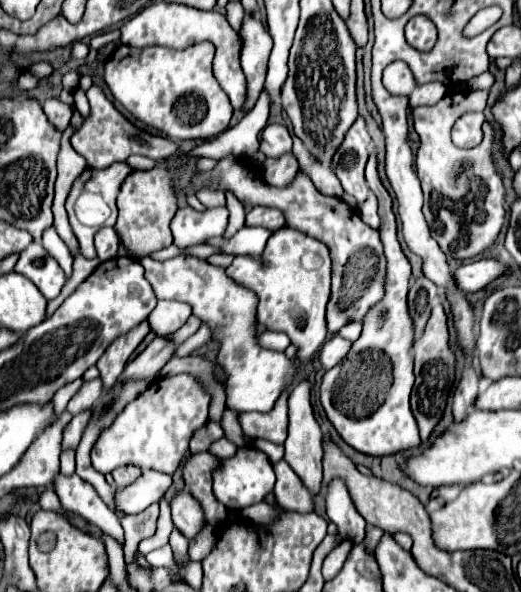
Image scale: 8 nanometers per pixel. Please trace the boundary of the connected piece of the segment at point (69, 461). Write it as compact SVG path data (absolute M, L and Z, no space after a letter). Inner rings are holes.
M75 450L61 452L61 474L69 476L75 472Z

